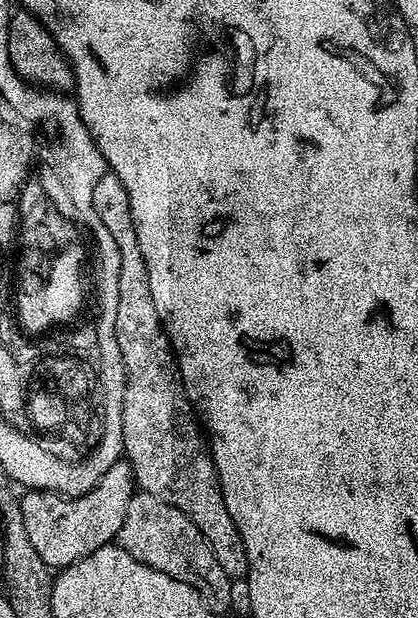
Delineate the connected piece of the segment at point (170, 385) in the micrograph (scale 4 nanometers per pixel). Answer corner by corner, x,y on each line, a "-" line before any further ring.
105,171
98,183
94,183
92,206
98,211
98,219
106,223
110,235
114,235
121,256
114,331
126,367
126,387
122,395
123,456
132,467
135,484
143,492
178,507
178,511
186,514
194,527
202,531
214,551
214,559
218,559
218,567
226,571
229,579
247,578
246,547
242,535
238,535
238,527
234,527
234,519
230,519
230,511
226,511
226,499
222,499
211,448
197,424
192,402
184,394
177,358
158,319
154,295
150,295
150,275
146,275
146,263
130,215
130,199
118,175

